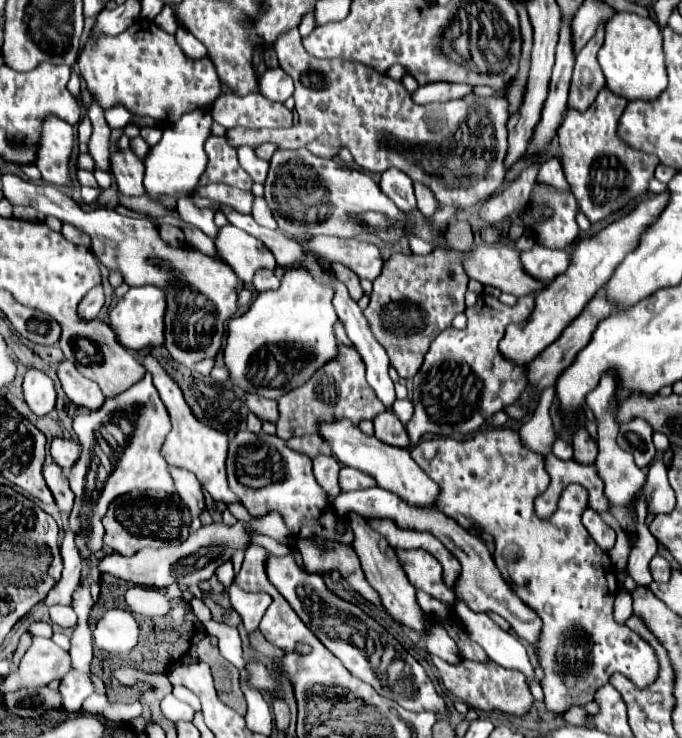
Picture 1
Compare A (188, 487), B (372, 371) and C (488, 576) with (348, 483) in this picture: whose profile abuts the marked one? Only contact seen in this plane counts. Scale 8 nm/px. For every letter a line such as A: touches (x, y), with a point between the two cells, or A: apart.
A: apart
B: apart
C: touches (358, 489)

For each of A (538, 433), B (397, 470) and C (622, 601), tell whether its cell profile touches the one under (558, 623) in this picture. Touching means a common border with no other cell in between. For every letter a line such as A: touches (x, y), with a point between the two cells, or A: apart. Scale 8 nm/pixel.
A: touches (526, 445)
B: touches (426, 475)
C: touches (613, 609)

